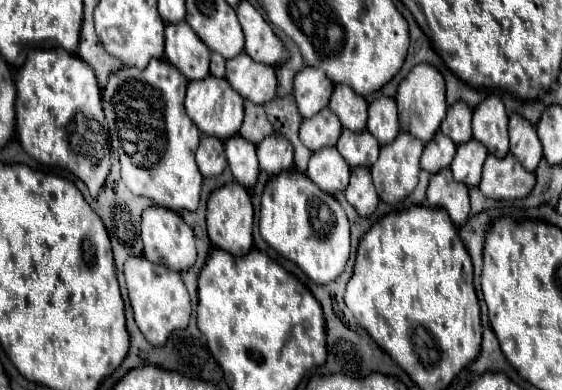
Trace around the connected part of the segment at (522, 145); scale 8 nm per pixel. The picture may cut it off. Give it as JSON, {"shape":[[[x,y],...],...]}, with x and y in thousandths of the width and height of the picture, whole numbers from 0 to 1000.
{"shape":[[[913,290],[906,300],[906,351],[909,351],[909,392],[931,418],[934,433],[952,438],[956,418],[966,403],[963,362],[952,341],[952,326],[923,290]]]}

